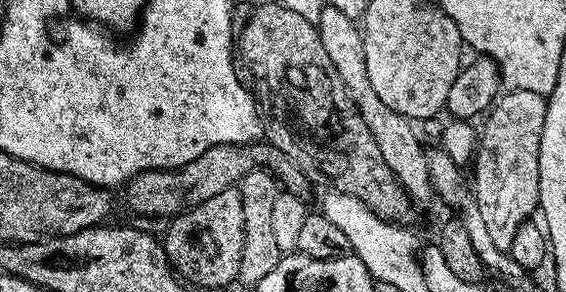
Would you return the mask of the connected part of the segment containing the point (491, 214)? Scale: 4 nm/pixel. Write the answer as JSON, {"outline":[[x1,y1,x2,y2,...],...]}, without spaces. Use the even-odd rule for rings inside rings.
{"outline":[[507,90,495,99,489,113,487,123,481,126,478,135,478,146,475,149,475,180,473,191,477,205,485,220,485,229,496,248,510,251,513,236,517,236,517,228,532,217,531,213,539,210,539,149,541,148,541,132,545,128,545,112,547,98,537,92,524,90]]}

